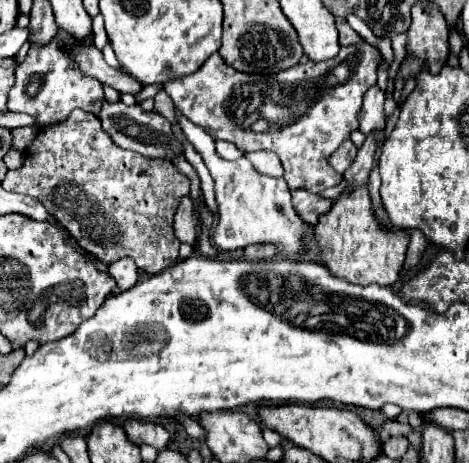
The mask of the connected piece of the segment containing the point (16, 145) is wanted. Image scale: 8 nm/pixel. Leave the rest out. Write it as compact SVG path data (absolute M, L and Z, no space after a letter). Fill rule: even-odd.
M19 127L12 130L12 148L25 151L36 137L37 131L30 127Z

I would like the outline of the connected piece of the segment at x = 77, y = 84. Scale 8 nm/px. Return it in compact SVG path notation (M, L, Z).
M54 38L50 44L30 46L24 62L16 68L16 82L8 94L8 110L26 112L40 124L52 124L56 120L66 120L76 108L96 114L104 100L104 86L100 86L98 80L84 76L80 68L72 64L72 56L64 56L64 52L60 52L60 44L56 44Z

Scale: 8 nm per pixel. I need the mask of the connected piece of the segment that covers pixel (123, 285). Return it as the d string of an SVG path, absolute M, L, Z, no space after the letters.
M120 258L112 264L108 264L108 274L118 282L120 290L132 288L138 280L138 268L136 268L134 260L128 260L128 258Z

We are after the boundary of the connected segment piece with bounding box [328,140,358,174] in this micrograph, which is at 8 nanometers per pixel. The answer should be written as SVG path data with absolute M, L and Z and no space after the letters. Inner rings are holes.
M346 140L346 142L340 144L340 148L328 158L328 164L330 164L338 174L344 174L344 172L352 166L352 162L354 162L354 158L356 158L356 152L358 152L358 148L352 144L352 140Z

